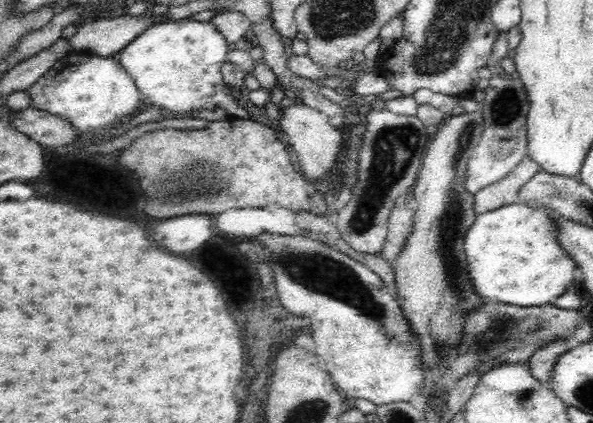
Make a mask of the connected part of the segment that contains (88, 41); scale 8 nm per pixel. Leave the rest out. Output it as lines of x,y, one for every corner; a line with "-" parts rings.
121,16
112,19
100,19
89,23
82,23
78,32
70,38
71,44
74,46
74,53
92,54
104,57
117,57
120,50
130,44
133,38
136,38
145,28
152,26
151,17
144,20
140,16

